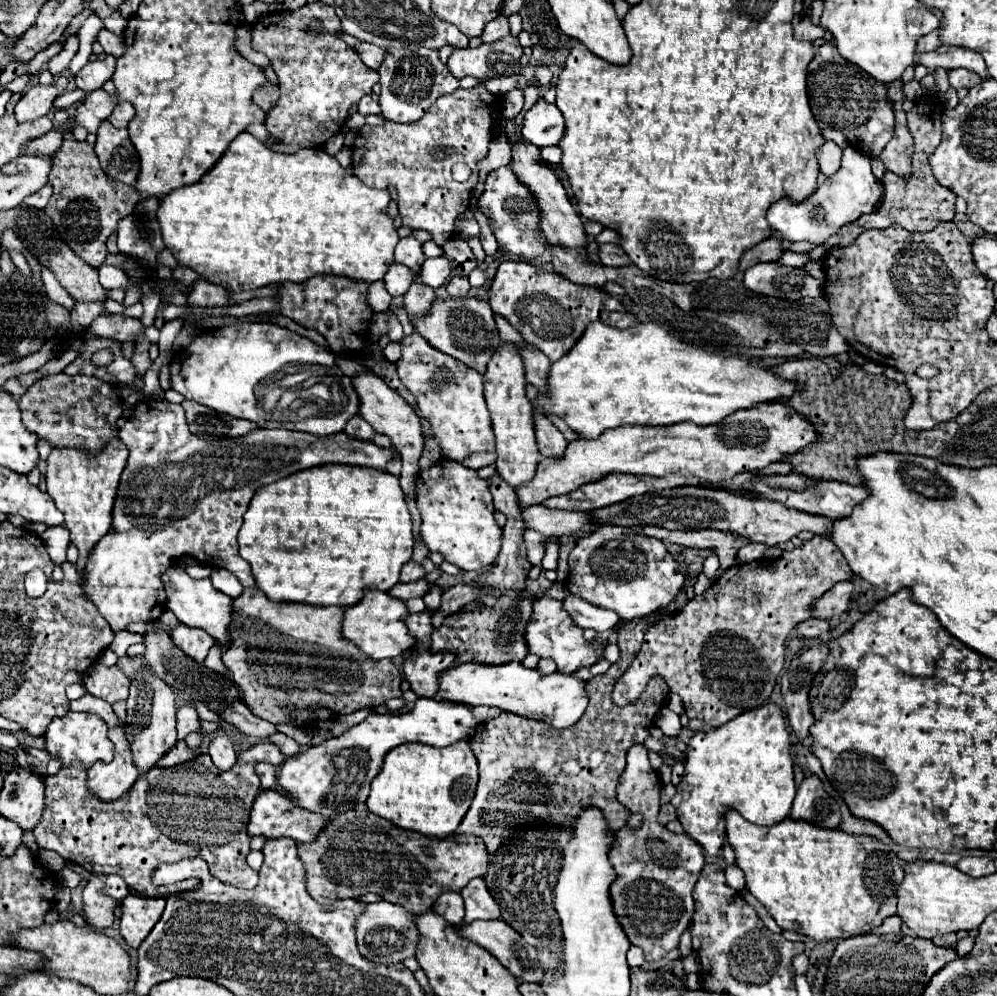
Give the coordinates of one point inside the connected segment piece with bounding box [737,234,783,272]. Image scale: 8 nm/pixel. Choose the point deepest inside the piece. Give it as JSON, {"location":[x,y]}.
{"location":[769,249]}

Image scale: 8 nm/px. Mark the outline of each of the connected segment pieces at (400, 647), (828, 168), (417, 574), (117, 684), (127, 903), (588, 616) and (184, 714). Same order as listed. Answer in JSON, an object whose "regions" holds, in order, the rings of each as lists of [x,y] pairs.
{"regions":[[[[365,590],[365,596],[361,598],[361,602],[349,606],[343,610],[343,624],[341,624],[341,634],[353,642],[363,654],[367,654],[373,660],[381,660],[381,658],[397,658],[401,654],[405,654],[411,646],[413,646],[413,638],[407,630],[405,618],[407,618],[407,608],[403,600],[395,600],[393,596],[389,596],[387,592],[379,592],[379,590]]],[[[825,142],[819,150],[817,150],[817,160],[819,160],[819,170],[825,174],[825,176],[831,176],[839,170],[839,164],[841,164],[841,156],[843,156],[843,150],[835,144],[835,142]]],[[[413,560],[405,562],[401,568],[401,582],[415,582],[421,580],[425,576],[425,570],[421,564],[415,564]]],[[[99,662],[91,668],[87,668],[83,684],[93,696],[103,698],[109,704],[115,704],[117,700],[125,700],[127,692],[129,692],[127,676],[117,666],[107,668]]],[[[127,894],[121,902],[121,936],[131,948],[139,948],[159,922],[165,908],[165,898],[143,898],[139,894]]],[[[567,594],[567,598],[563,598],[563,608],[569,612],[571,620],[579,628],[593,628],[595,632],[605,632],[615,628],[619,622],[619,616],[615,612],[591,606],[589,602],[575,598],[575,594]]],[[[193,706],[179,708],[177,728],[179,728],[179,740],[183,740],[189,732],[199,730],[199,716],[197,716],[197,710]]]]}

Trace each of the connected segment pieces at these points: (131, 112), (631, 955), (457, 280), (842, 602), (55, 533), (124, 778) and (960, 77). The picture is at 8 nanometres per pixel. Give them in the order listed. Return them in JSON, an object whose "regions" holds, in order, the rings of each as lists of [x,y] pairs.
{"regions":[[[[119,102],[113,110],[113,114],[109,116],[109,122],[115,128],[127,128],[129,122],[135,118],[135,108],[131,102]]],[[[631,946],[629,952],[627,952],[627,962],[629,962],[631,970],[639,968],[639,966],[645,962],[645,958],[643,958],[643,950],[639,950],[637,946]]],[[[455,276],[455,278],[451,278],[447,284],[445,284],[445,290],[447,290],[447,294],[451,296],[451,298],[463,298],[463,296],[467,296],[467,292],[469,292],[469,280],[467,278],[461,278],[461,276]]],[[[839,582],[831,590],[827,590],[821,598],[815,598],[811,616],[823,618],[823,620],[839,616],[849,608],[851,596],[853,596],[853,582]]],[[[51,526],[41,534],[47,552],[51,556],[51,560],[57,562],[65,562],[65,550],[69,546],[69,532],[63,526]]],[[[109,730],[109,740],[115,744],[115,756],[111,762],[95,762],[89,768],[89,788],[101,800],[115,800],[123,796],[137,780],[139,770],[131,760],[131,744],[125,730]]],[[[961,68],[959,70],[949,70],[947,74],[949,74],[949,84],[955,90],[959,90],[959,88],[971,88],[971,86],[981,82],[981,78],[977,74],[973,74],[969,70],[961,70]]]]}

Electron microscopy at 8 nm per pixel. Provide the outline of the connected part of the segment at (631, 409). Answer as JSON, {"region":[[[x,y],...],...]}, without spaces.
{"region":[[[591,322],[579,342],[559,362],[551,364],[545,390],[537,392],[535,404],[545,412],[559,416],[583,438],[597,438],[603,430],[633,424],[633,426],[669,426],[679,422],[695,422],[701,426],[721,422],[735,410],[751,408],[759,402],[773,402],[777,398],[789,398],[795,386],[787,380],[773,376],[757,362],[747,362],[741,356],[711,354],[691,344],[685,344],[661,326],[647,322],[627,330],[611,328],[603,322]]]}

